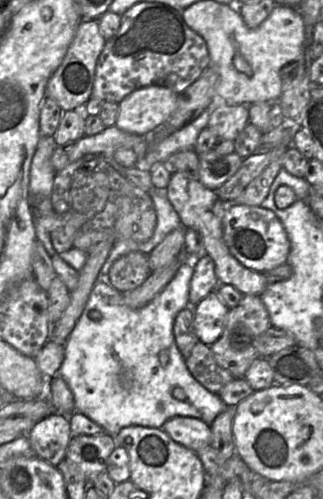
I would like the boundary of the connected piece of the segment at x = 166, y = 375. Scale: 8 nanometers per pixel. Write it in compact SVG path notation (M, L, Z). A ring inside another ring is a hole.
M184 262L174 278L166 285L166 287L149 304L140 309L132 309L127 306L124 302L124 296L120 291L112 287L106 279L99 279L92 288L84 310L64 345L64 359L59 369L58 375L63 378L73 393L76 411L84 414L92 421L96 422L106 433L112 435L114 438L124 427L138 425L150 428L162 428L167 420L175 416L200 418L208 425L211 425L215 418L228 407L218 396L218 394L214 394L207 390L193 377L186 366L185 359L175 342L173 333L174 321L177 314L189 306L189 291L193 273L193 263ZM176 387L182 388L184 390L186 394L186 400L178 400L172 396L172 391Z

